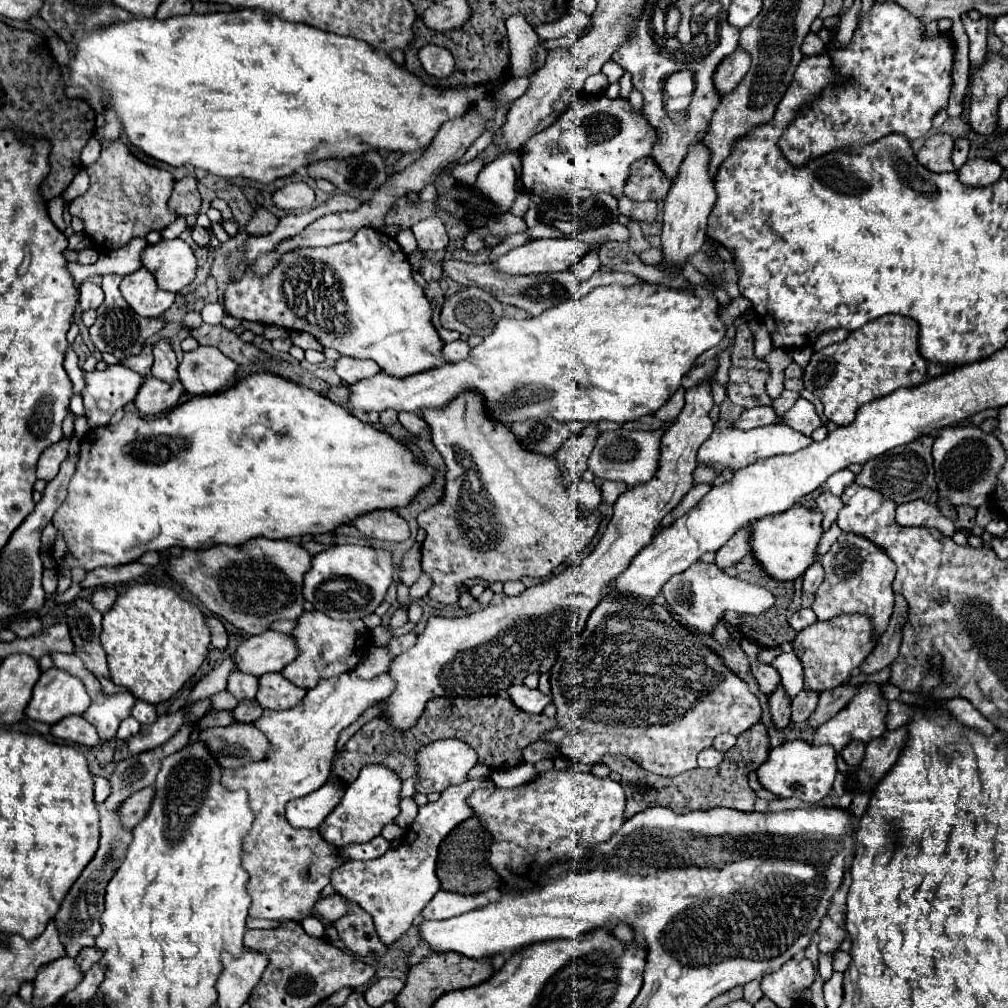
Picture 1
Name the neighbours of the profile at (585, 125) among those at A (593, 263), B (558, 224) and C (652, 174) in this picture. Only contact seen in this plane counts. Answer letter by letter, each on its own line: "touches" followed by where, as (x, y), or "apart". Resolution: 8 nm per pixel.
A: apart
B: touches (602, 191)
C: touches (629, 172)

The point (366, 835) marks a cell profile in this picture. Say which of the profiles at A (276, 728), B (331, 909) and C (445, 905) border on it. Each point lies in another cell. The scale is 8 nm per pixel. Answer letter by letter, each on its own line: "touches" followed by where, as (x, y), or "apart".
A: touches (334, 845)
B: apart
C: apart

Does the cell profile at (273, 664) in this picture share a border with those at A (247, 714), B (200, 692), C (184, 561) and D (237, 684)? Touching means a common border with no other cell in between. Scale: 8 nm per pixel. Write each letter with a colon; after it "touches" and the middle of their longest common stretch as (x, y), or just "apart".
A: apart
B: touches (232, 662)
C: touches (256, 634)
D: touches (245, 673)

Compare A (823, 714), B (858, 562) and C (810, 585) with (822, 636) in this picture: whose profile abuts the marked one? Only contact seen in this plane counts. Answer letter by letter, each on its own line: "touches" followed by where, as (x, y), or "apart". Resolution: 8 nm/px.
A: touches (833, 688)
B: touches (851, 614)
C: apart

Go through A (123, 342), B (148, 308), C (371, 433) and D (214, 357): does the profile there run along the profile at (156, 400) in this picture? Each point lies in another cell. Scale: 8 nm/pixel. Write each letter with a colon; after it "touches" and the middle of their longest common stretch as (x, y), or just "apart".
A: apart
B: apart
C: touches (161, 414)
D: touches (181, 384)

